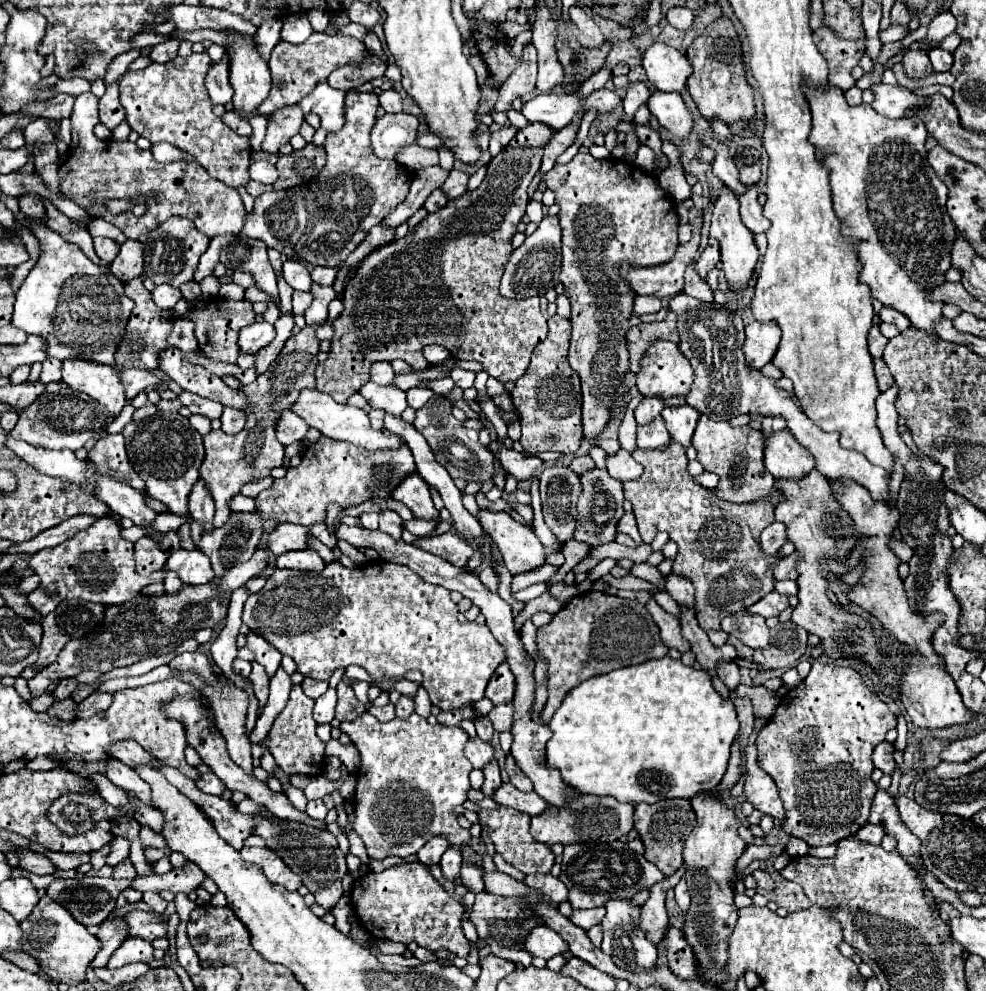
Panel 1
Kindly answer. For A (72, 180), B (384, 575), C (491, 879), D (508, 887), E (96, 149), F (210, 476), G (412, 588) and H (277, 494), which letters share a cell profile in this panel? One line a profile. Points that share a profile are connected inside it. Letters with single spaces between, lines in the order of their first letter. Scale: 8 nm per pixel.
A E
B G
C D
F
H

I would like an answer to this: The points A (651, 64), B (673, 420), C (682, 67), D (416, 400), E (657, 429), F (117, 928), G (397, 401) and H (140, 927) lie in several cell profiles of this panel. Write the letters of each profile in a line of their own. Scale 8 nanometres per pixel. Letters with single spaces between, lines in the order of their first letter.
A C
B
D
E
F
G
H

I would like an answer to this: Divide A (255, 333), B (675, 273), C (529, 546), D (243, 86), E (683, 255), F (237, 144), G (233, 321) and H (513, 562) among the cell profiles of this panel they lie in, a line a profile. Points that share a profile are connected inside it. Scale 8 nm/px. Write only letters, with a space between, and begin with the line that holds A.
A
B E
C H
D
F
G

